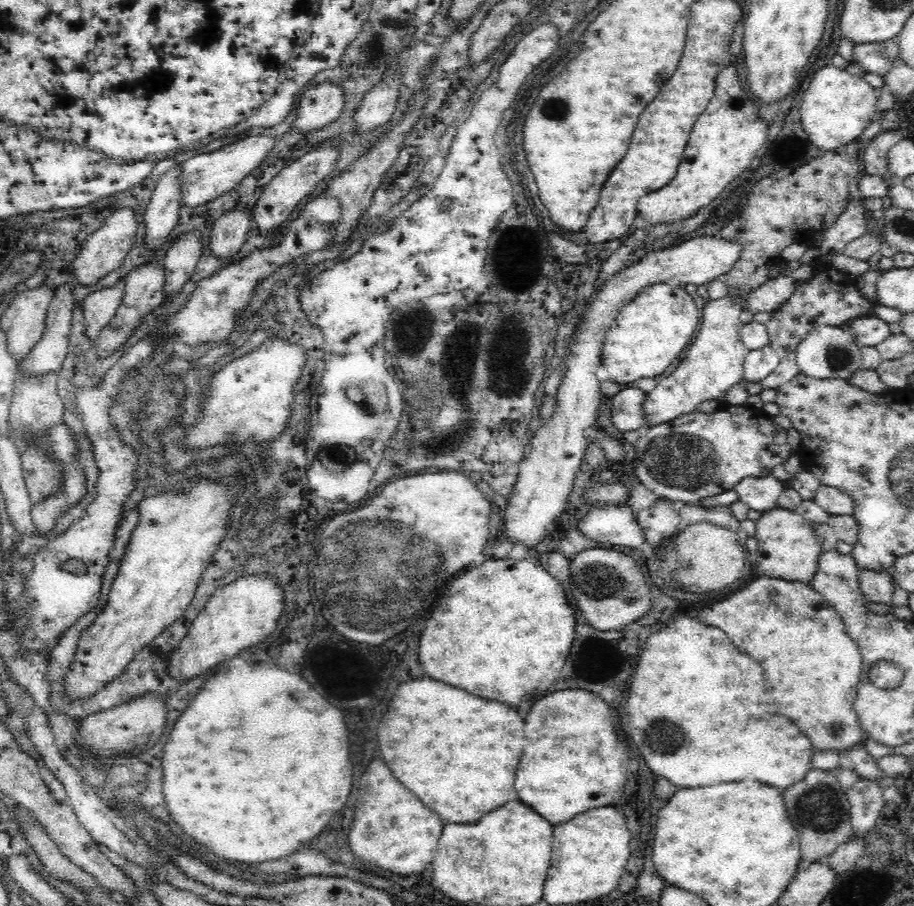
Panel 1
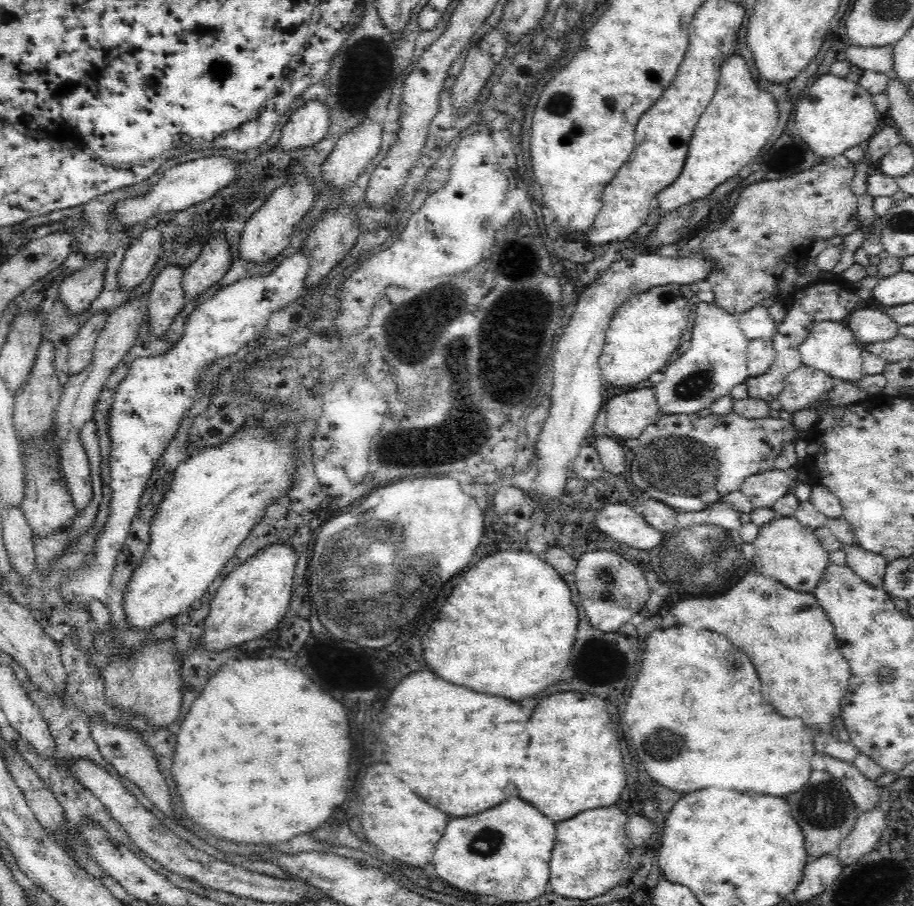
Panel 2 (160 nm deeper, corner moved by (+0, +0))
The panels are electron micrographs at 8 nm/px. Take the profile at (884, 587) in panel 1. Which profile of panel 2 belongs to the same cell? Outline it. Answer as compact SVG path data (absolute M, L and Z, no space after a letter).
M856 542L843 548L847 558L847 565L866 583L874 587L880 587L882 576L885 574L885 568L888 560L881 554L870 553Z

